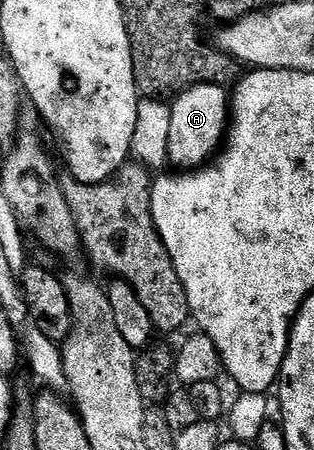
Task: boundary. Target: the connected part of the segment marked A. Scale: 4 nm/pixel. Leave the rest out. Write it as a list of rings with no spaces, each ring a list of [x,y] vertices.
[[[204,83],[181,90],[169,102],[172,115],[168,134],[169,164],[178,171],[193,171],[209,162],[221,150],[230,124],[231,94],[227,86]]]

